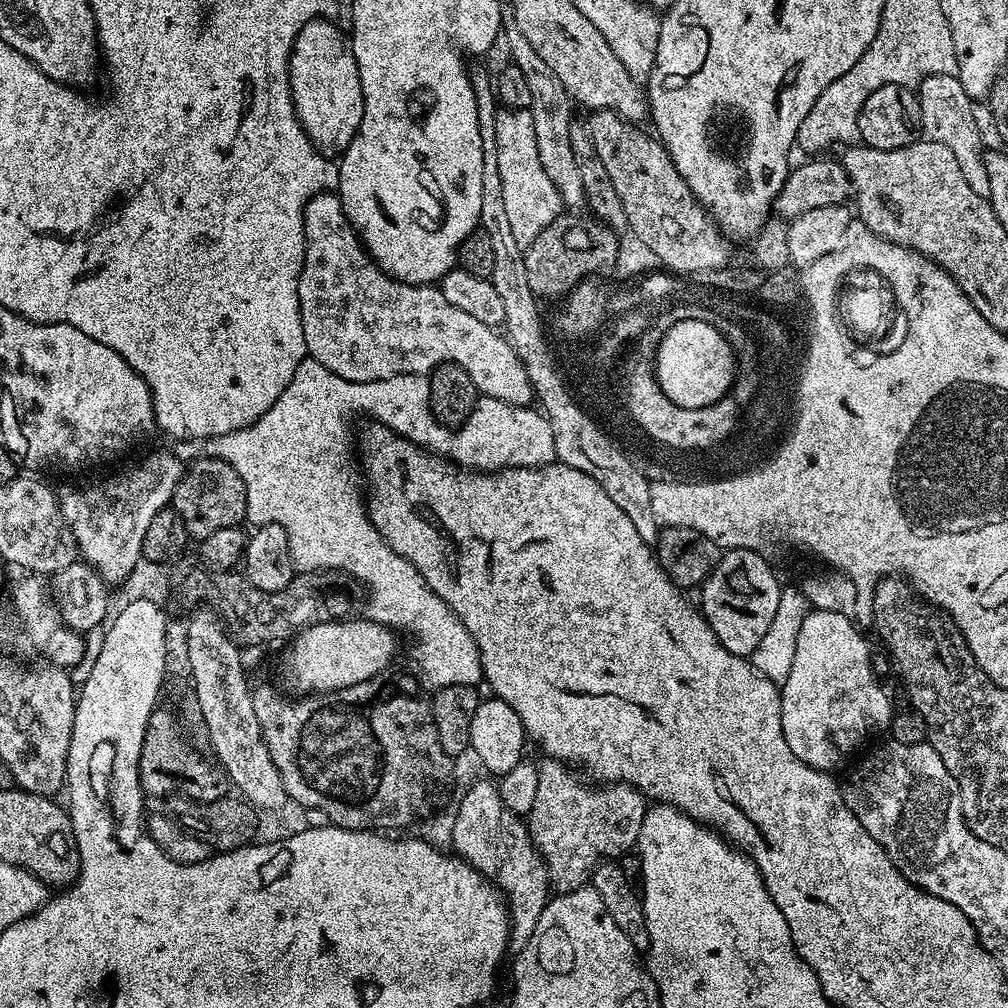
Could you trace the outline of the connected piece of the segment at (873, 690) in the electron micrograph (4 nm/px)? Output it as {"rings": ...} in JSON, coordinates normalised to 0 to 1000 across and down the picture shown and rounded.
{"rings":[[[806,605],[803,606],[801,613],[796,617],[796,625],[792,625],[792,641],[788,641],[788,661],[784,661],[784,669],[776,677],[774,683],[774,699],[776,700],[776,724],[778,725],[778,731],[780,736],[784,740],[784,744],[788,744],[788,748],[797,758],[803,758],[805,762],[812,762],[814,764],[826,764],[849,741],[852,740],[853,734],[857,734],[860,730],[865,730],[868,726],[873,726],[882,721],[887,709],[887,701],[881,695],[881,690],[877,688],[875,680],[869,676],[869,671],[865,668],[865,659],[861,656],[861,639],[857,636],[857,631],[848,623],[846,612],[836,611],[830,607],[824,607],[823,605]]]}

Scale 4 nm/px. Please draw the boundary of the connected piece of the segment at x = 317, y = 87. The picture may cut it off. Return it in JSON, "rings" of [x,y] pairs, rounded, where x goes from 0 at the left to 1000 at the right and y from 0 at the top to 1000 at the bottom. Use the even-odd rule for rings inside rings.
{"rings":[[[318,18],[300,26],[286,59],[286,80],[294,115],[308,141],[319,154],[333,157],[345,148],[359,121],[361,98],[346,37],[327,21]]]}

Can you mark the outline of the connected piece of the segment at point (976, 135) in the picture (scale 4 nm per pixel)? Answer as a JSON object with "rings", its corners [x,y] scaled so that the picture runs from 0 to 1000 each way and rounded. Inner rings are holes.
{"rings":[[[927,73],[920,75],[911,84],[913,101],[913,122],[916,134],[922,139],[929,139],[935,145],[942,145],[946,157],[950,157],[950,165],[966,167],[976,164],[976,151],[972,147],[972,127],[968,124],[966,100],[954,89],[954,81],[947,74]],[[925,117],[929,117],[929,125],[925,125]]]}

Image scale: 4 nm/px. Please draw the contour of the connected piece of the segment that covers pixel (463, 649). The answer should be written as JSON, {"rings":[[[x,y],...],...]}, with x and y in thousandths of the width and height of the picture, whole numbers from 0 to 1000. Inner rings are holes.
{"rings":[[[304,355],[296,367],[292,367],[292,375],[288,375],[284,387],[276,391],[276,399],[272,399],[272,403],[268,403],[260,415],[256,415],[246,425],[201,438],[200,448],[202,452],[215,452],[236,466],[236,474],[240,474],[244,482],[244,516],[247,521],[275,520],[284,526],[291,564],[298,567],[341,567],[361,580],[364,614],[394,629],[406,627],[409,630],[413,638],[413,655],[417,658],[416,670],[422,676],[425,674],[430,684],[451,679],[472,681],[479,676],[480,666],[476,660],[474,643],[462,621],[458,621],[450,605],[446,605],[446,601],[442,601],[442,597],[438,597],[438,593],[435,593],[435,589],[423,581],[423,573],[419,573],[419,569],[415,569],[415,565],[411,565],[403,554],[387,546],[385,539],[367,518],[363,492],[359,487],[359,468],[351,451],[349,409],[366,409],[372,420],[381,421],[401,437],[447,456],[456,461],[457,465],[474,468],[490,468],[497,464],[539,464],[541,460],[549,459],[552,456],[550,427],[544,422],[544,414],[539,408],[481,392],[473,396],[460,421],[438,423],[429,412],[426,395],[425,373],[415,369],[395,371],[391,375],[379,375],[371,379],[347,379],[323,367],[315,358]]]}

